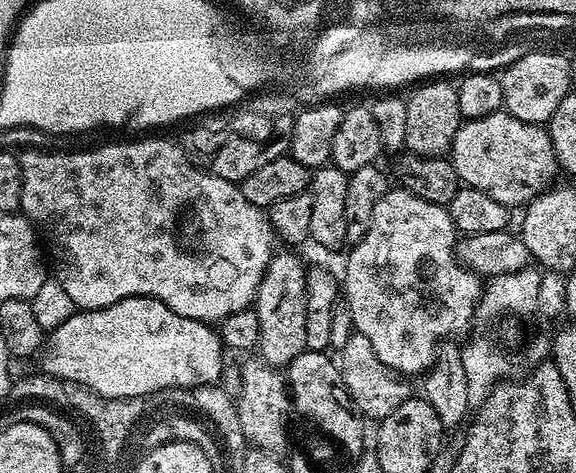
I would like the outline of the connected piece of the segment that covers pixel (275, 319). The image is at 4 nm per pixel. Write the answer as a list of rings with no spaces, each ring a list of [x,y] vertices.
[[[282,249],[279,253],[271,254],[270,264],[266,267],[264,277],[258,286],[257,296],[252,304],[254,312],[260,317],[260,337],[258,338],[257,354],[262,362],[269,367],[279,369],[289,368],[290,363],[300,353],[306,350],[306,338],[304,337],[304,297],[306,296],[306,273],[307,264],[302,264],[302,259],[298,255],[293,255],[293,250]]]

